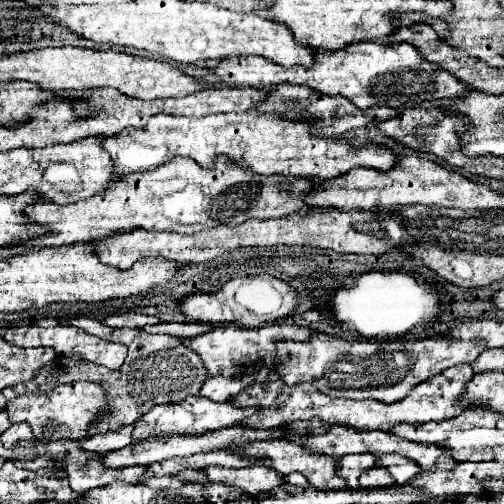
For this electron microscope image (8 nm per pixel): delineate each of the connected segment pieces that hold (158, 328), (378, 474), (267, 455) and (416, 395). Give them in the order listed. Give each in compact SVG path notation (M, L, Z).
M156 323L144 331L146 333L166 333L166 335L172 335L178 339L188 339L188 337L196 337L196 335L210 331L210 325L204 325L204 323Z
M372 467L372 469L366 469L366 471L360 475L360 487L362 487L362 489L392 487L392 485L394 485L394 481L392 481L392 477L388 477L386 469Z
M274 439L274 441L252 441L252 443L248 443L248 445L242 445L242 447L234 445L234 447L230 447L230 449L232 449L232 453L240 453L240 457L256 457L258 461L264 461L264 459L272 461L272 469L274 469L276 473L280 473L280 475L290 475L290 473L298 471L298 473L302 473L316 489L328 489L328 491L332 491L332 489L344 489L344 487L346 487L344 479L342 479L342 477L336 477L336 471L334 471L336 459L334 459L334 457L308 453L306 449L302 449L302 447L298 447L298 445L290 443L290 441L282 441L282 439L280 439L280 441L276 441L276 439Z
M461 364L438 373L436 377L430 377L428 381L416 385L416 389L412 389L408 393L406 399L396 401L396 403L382 403L382 401L374 401L374 399L334 399L328 397L324 393L320 393L314 385L308 383L300 383L300 385L286 385L284 381L266 381L266 383L254 383L250 387L246 387L244 391L240 391L238 395L232 395L230 401L234 401L234 405L240 407L254 407L256 409L256 417L248 417L248 421L244 421L244 425L240 427L248 427L248 429L272 429L272 427L280 427L286 421L310 421L310 419L322 419L328 423L342 423L354 429L382 429L388 431L392 425L398 423L410 423L410 425L418 425L418 423L428 423L428 421L444 421L448 417L456 417L458 413L464 411L462 405L458 405L460 401L460 393L466 387L466 383L472 379L472 368L470 364Z

